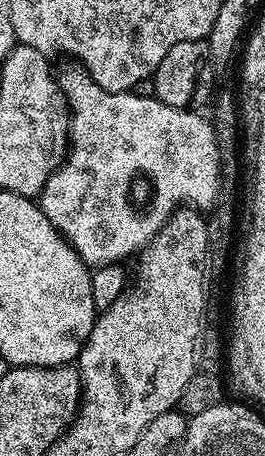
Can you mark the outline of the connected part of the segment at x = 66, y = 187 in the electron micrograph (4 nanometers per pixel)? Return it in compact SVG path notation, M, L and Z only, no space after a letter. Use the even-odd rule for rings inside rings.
M84 83L79 89L79 94L75 97L75 117L74 121L70 124L69 135L73 142L69 147L69 158L56 170L53 176L47 180L47 186L43 189L41 194L41 208L45 216L53 222L59 231L67 229L63 236L71 233L67 240L75 239L71 244L75 244L79 241L75 249L83 249L80 253L80 257L86 259L92 266L99 266L103 262L108 260L107 257L110 253L116 253L117 256L123 257L126 253L134 254L136 250L147 244L152 237L159 231L159 226L167 220L168 217L175 211L176 207L183 202L189 202L192 206L198 207L200 210L207 211L207 208L211 209L214 206L214 197L217 196L219 185L219 159L218 159L218 147L217 139L215 138L215 127L210 120L207 121L199 113L191 113L190 108L174 109L169 107L165 103L161 103L156 97L142 97L141 95L135 95L130 91L126 93L106 93L101 87L92 85L90 83ZM134 173L148 173L151 176L151 181L155 184L155 213L151 213L148 217L143 217L138 221L137 218L131 217L131 209L126 205L127 197L127 184L131 181L131 176Z

